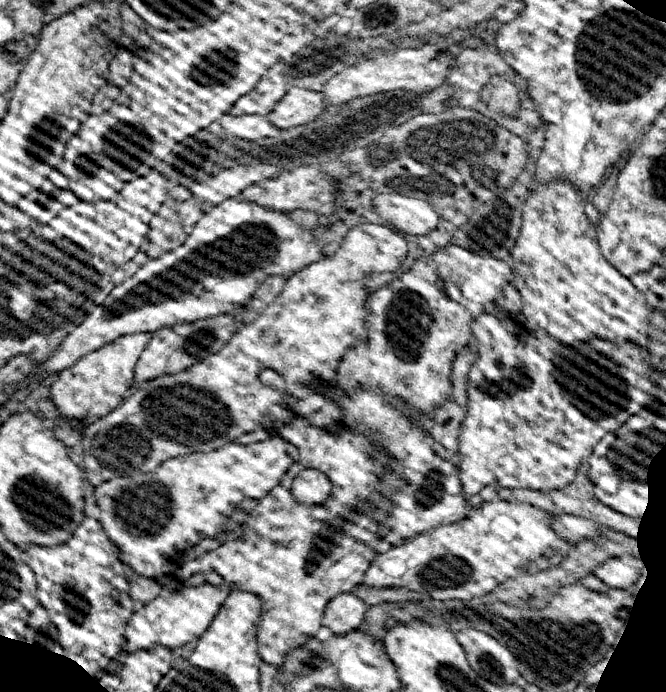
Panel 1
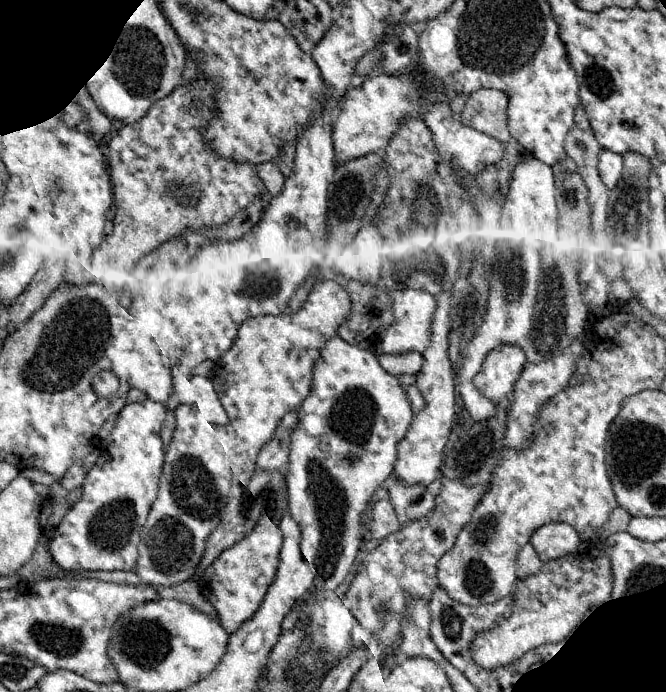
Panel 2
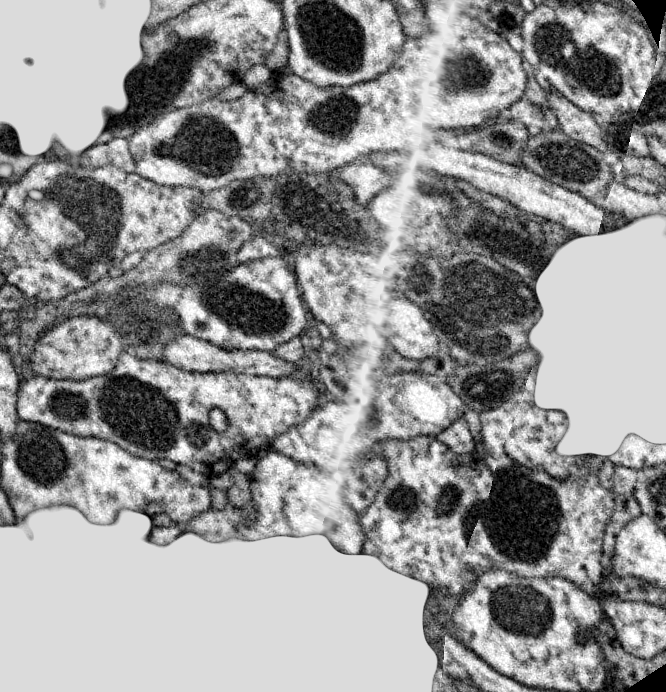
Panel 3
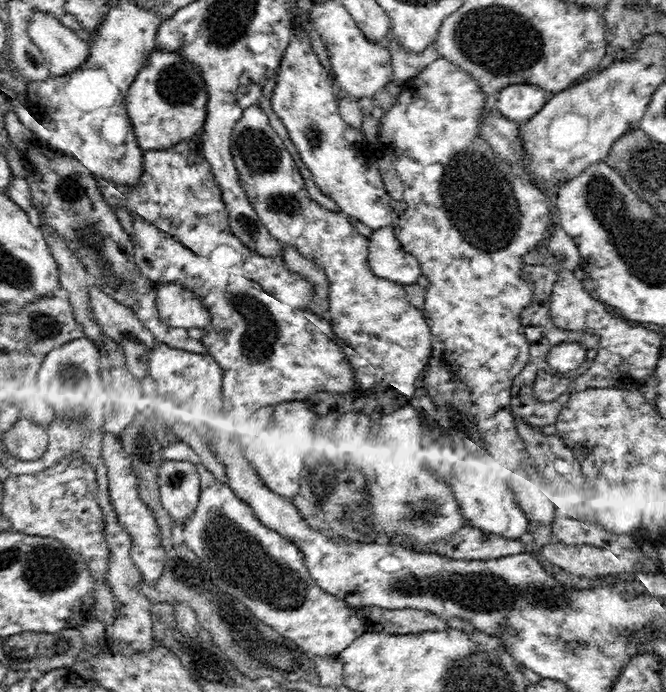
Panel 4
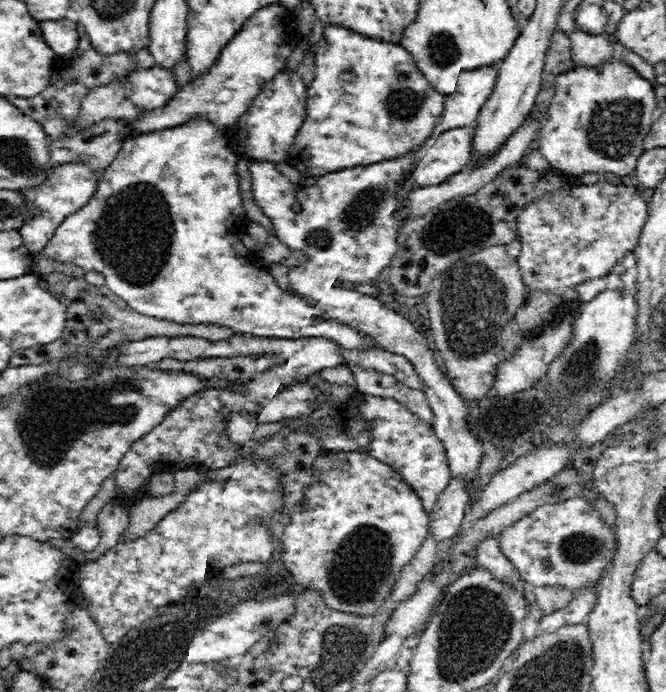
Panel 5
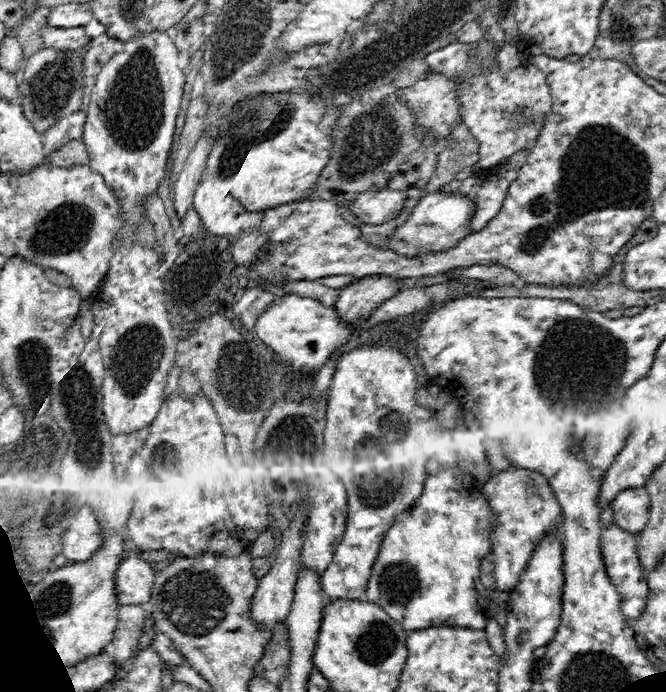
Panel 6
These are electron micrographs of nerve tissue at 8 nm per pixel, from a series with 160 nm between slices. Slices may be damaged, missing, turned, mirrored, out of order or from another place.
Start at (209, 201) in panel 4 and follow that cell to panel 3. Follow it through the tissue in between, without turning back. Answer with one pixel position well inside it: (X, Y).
(78, 347)

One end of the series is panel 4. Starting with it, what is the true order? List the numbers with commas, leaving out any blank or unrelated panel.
4, 2, 1, 3, 6, 5

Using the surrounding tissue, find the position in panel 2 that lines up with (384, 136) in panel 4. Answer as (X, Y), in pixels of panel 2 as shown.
(78, 455)

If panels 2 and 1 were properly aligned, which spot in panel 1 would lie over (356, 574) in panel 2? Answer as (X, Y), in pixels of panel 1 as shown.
(102, 279)

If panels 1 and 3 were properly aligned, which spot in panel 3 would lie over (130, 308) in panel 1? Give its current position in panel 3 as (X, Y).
(138, 291)

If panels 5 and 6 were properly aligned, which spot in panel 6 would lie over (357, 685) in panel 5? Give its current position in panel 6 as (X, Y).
(223, 5)

